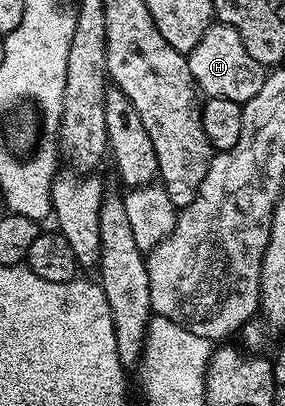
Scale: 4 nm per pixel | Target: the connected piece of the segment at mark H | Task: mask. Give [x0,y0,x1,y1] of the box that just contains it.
[186,22,268,105]

